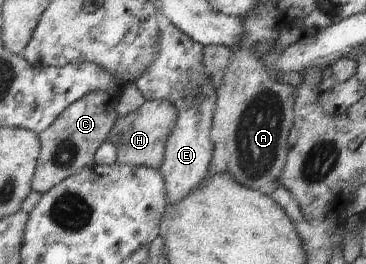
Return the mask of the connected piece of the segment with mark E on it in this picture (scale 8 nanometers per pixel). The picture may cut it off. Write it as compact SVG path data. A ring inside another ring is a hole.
M170 23L158 36L158 53L154 64L150 64L135 83L146 99L168 100L170 104L178 104L178 128L174 128L174 136L166 140L166 164L158 168L164 178L164 194L168 204L180 202L184 196L201 187L202 180L209 174L213 158L214 146L210 132L217 92L206 73L204 54L205 47L202 44Z

